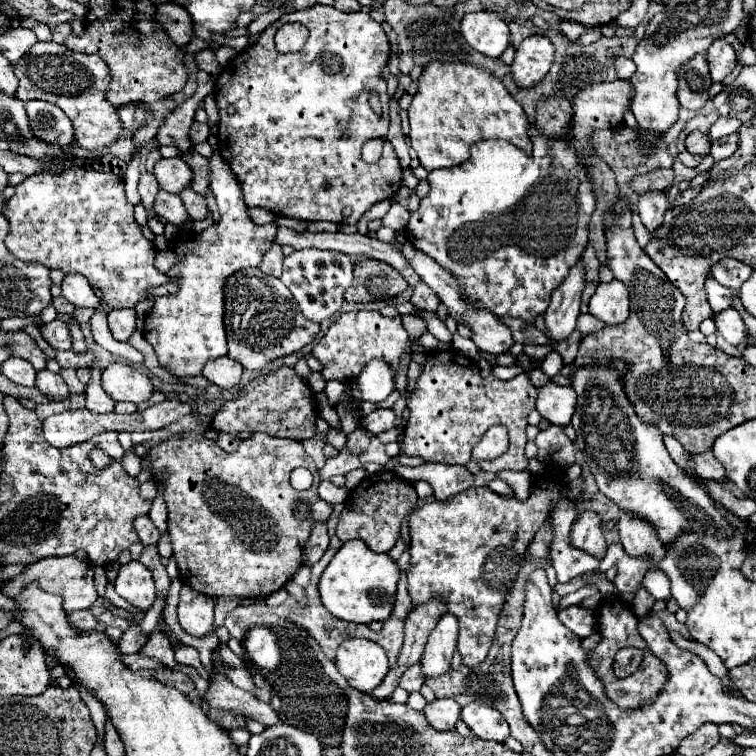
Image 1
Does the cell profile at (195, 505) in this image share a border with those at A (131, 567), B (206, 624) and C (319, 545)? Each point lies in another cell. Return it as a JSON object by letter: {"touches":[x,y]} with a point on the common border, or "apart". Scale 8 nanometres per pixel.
{"A":"apart","B":{"touches":[199,592]},"C":{"touches":[309,537]}}

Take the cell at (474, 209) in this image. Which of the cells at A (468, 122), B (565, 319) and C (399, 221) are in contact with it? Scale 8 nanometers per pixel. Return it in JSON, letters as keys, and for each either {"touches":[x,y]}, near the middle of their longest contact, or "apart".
{"A":{"touches":[493,138]},"B":{"touches":[561,283]},"C":{"touches":[406,222]}}

